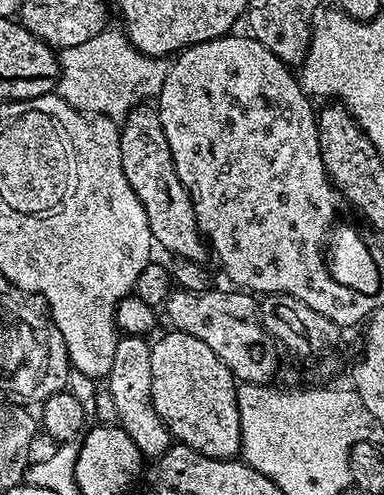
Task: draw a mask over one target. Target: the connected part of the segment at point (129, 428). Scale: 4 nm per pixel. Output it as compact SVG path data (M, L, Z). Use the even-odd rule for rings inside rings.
M120 336L116 340L112 363L105 378L105 390L113 397L118 424L128 433L144 458L154 459L173 443L173 438L153 407L150 358L151 347L146 336Z

